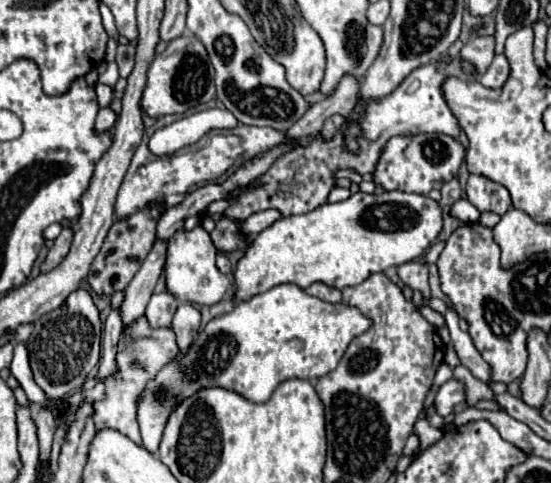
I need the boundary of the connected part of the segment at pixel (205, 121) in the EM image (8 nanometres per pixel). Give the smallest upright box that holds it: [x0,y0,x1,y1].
[148,108,237,155]

